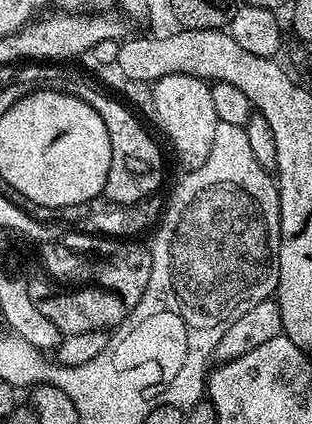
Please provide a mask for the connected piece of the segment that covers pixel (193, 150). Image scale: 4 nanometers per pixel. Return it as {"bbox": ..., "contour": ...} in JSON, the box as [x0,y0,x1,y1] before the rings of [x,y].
{"bbox":[151,74,217,171],"contour":[[[175,74],[162,76],[151,90],[152,102],[156,105],[156,118],[165,136],[172,141],[177,160],[184,165],[185,171],[202,168],[202,164],[206,164],[206,156],[210,156],[210,144],[214,144],[217,123],[211,85],[202,78]]]}

